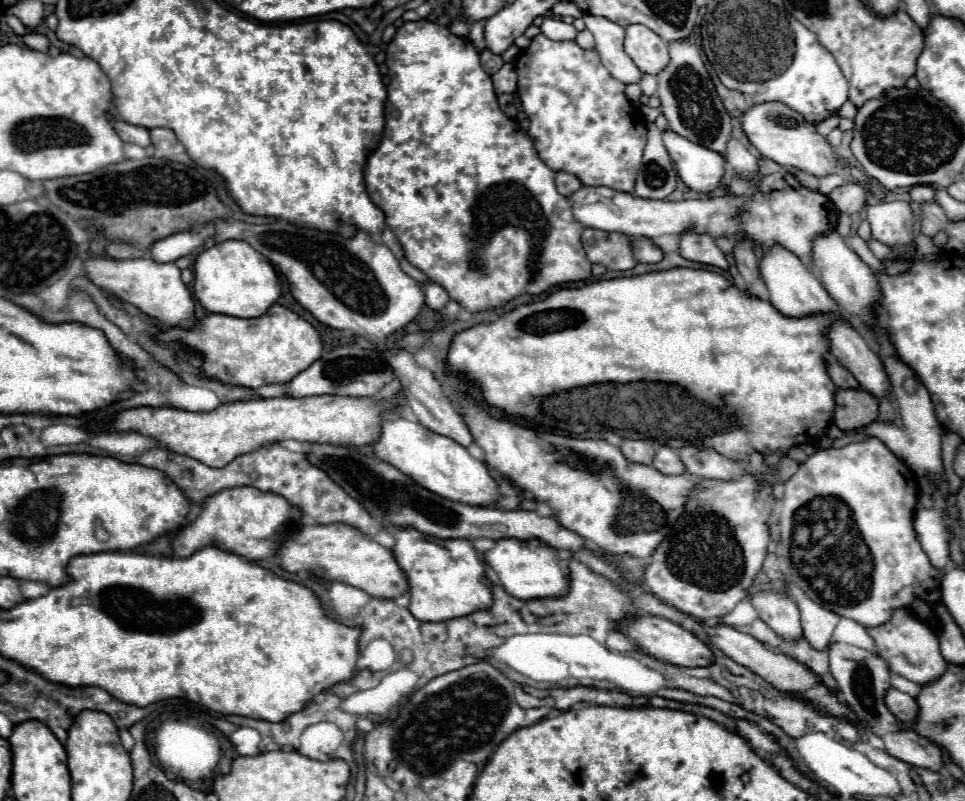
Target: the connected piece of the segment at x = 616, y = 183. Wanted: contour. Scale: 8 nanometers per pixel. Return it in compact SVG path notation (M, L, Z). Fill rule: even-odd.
M540 33L532 39L530 47L516 57L514 65L518 71L518 95L524 113L530 119L528 133L536 141L540 159L554 171L576 175L586 187L604 185L614 191L634 193L646 145L646 125L638 119L636 109L626 99L626 85L610 75L610 71L600 63L598 53L594 49L582 49L576 41L552 41Z

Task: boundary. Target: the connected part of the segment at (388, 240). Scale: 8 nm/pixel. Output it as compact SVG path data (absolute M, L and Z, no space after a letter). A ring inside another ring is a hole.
M384 229L382 231L382 243L400 259L404 253L402 253L402 247L400 247L400 243L398 243L398 239L394 237L394 233L390 231L390 229Z

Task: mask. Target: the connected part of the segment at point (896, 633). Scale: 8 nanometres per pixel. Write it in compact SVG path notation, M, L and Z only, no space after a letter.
M896 609L892 615L892 621L888 621L882 627L868 629L868 635L876 641L878 653L888 663L890 671L900 677L906 677L918 685L934 683L948 667L948 663L944 661L944 657L940 653L938 637L934 635L934 631L926 623L918 621L908 609Z

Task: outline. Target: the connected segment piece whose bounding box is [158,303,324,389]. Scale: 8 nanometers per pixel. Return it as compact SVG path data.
M278 303L272 305L266 315L256 319L208 315L204 321L200 321L200 331L180 331L180 327L172 327L158 337L160 343L168 343L172 339L184 343L186 347L192 347L192 351L204 351L204 375L222 383L242 385L250 389L292 381L300 371L320 359L324 351L320 333L298 313Z

